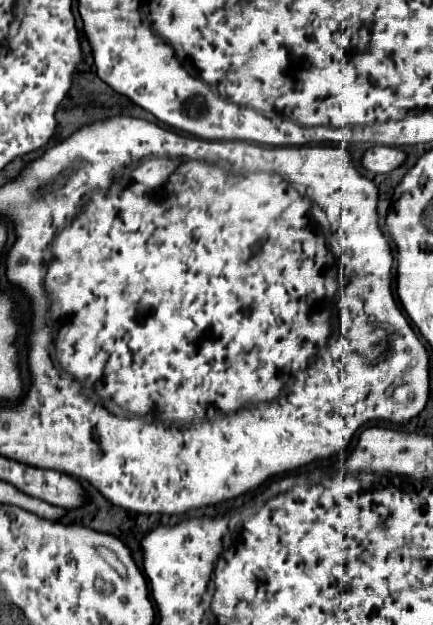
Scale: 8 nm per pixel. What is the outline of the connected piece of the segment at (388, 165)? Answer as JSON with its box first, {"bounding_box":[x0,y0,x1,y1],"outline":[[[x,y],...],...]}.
{"bounding_box":[362,146,406,174],"outline":[[[374,146],[370,150],[366,150],[362,164],[368,172],[374,174],[386,174],[396,170],[398,166],[402,166],[406,160],[406,154],[398,148],[388,148],[388,146]]]}

